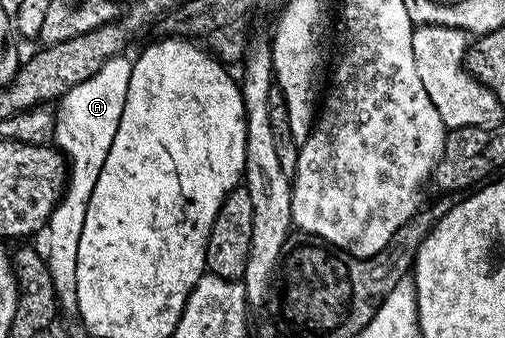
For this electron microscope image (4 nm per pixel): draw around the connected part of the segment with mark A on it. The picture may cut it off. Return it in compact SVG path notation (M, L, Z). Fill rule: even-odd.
M126 56L108 60L94 76L88 76L84 84L76 84L60 99L56 110L56 125L52 135L57 149L68 163L66 189L58 199L58 207L52 212L46 234L44 257L59 307L73 311L76 300L76 251L80 248L80 231L84 228L84 215L88 213L88 200L92 200L92 188L100 180L100 168L108 160L108 148L116 140L116 128L120 128L120 116L124 112L124 100L128 96L128 80L132 76L132 62Z

